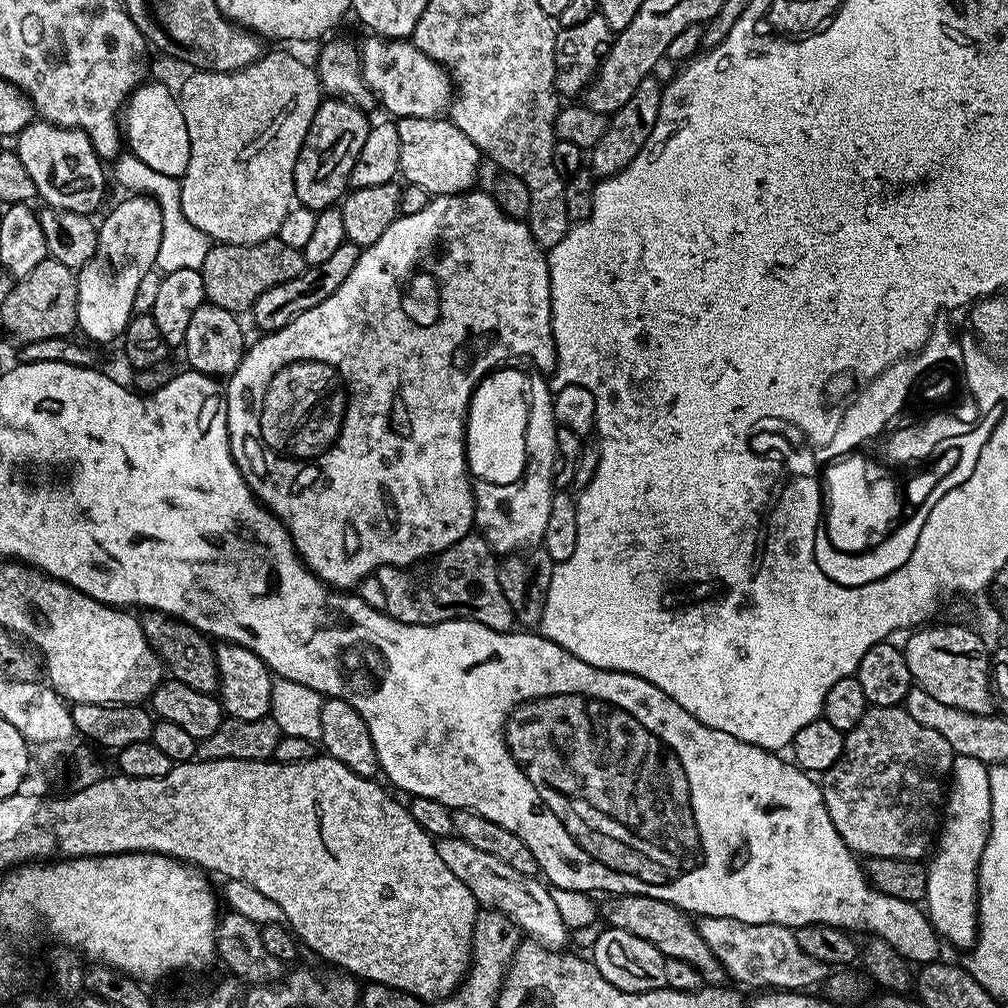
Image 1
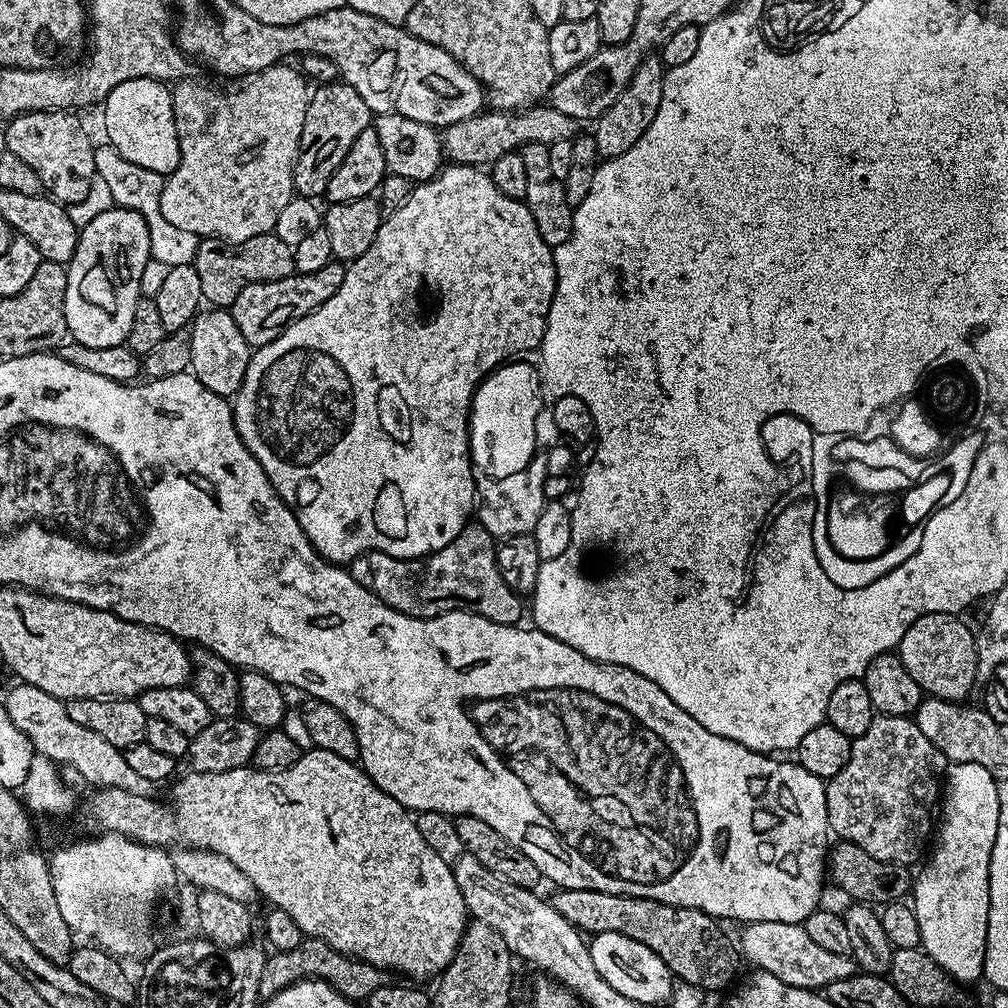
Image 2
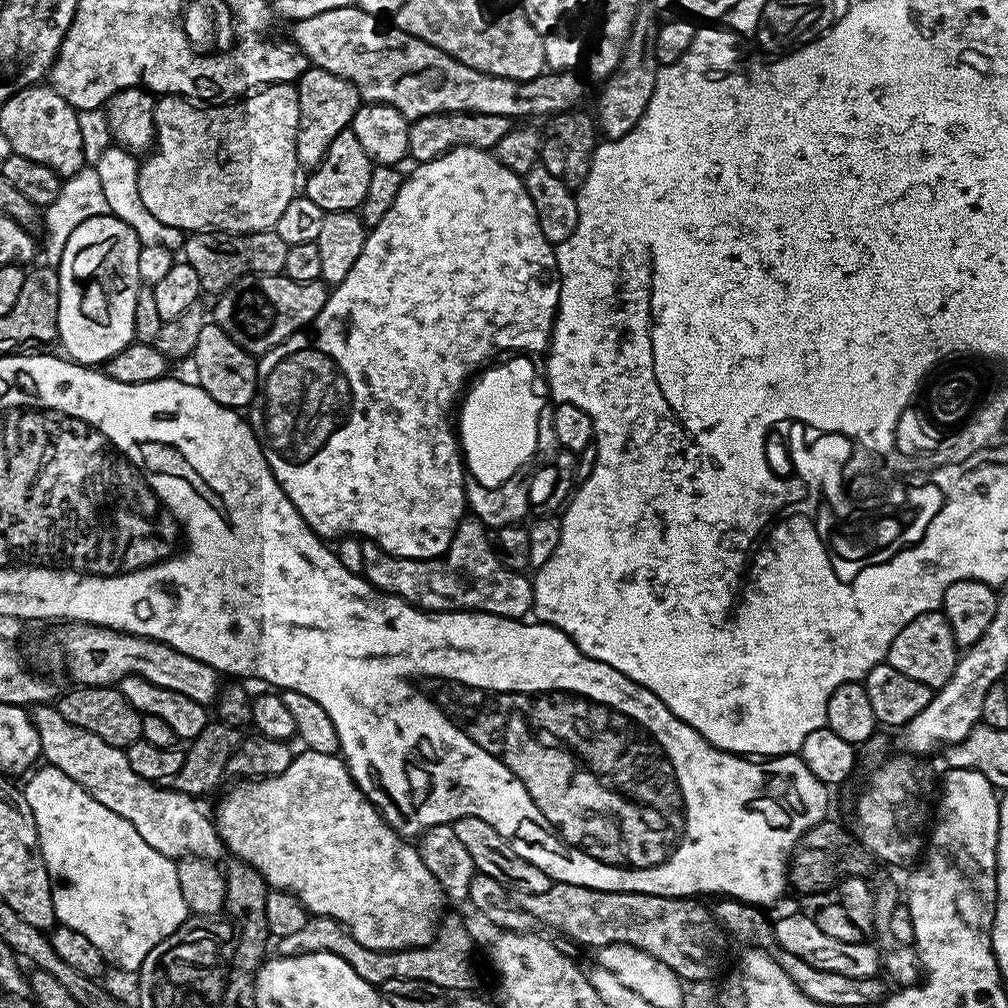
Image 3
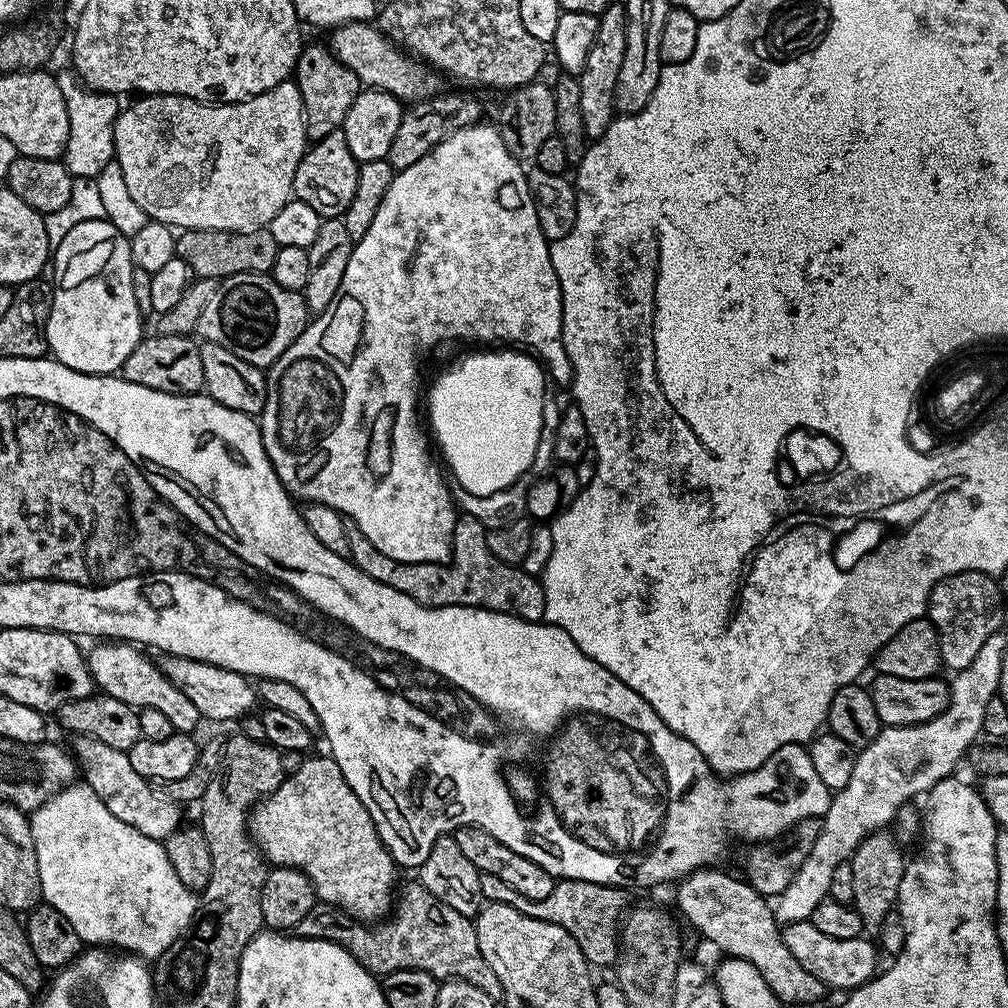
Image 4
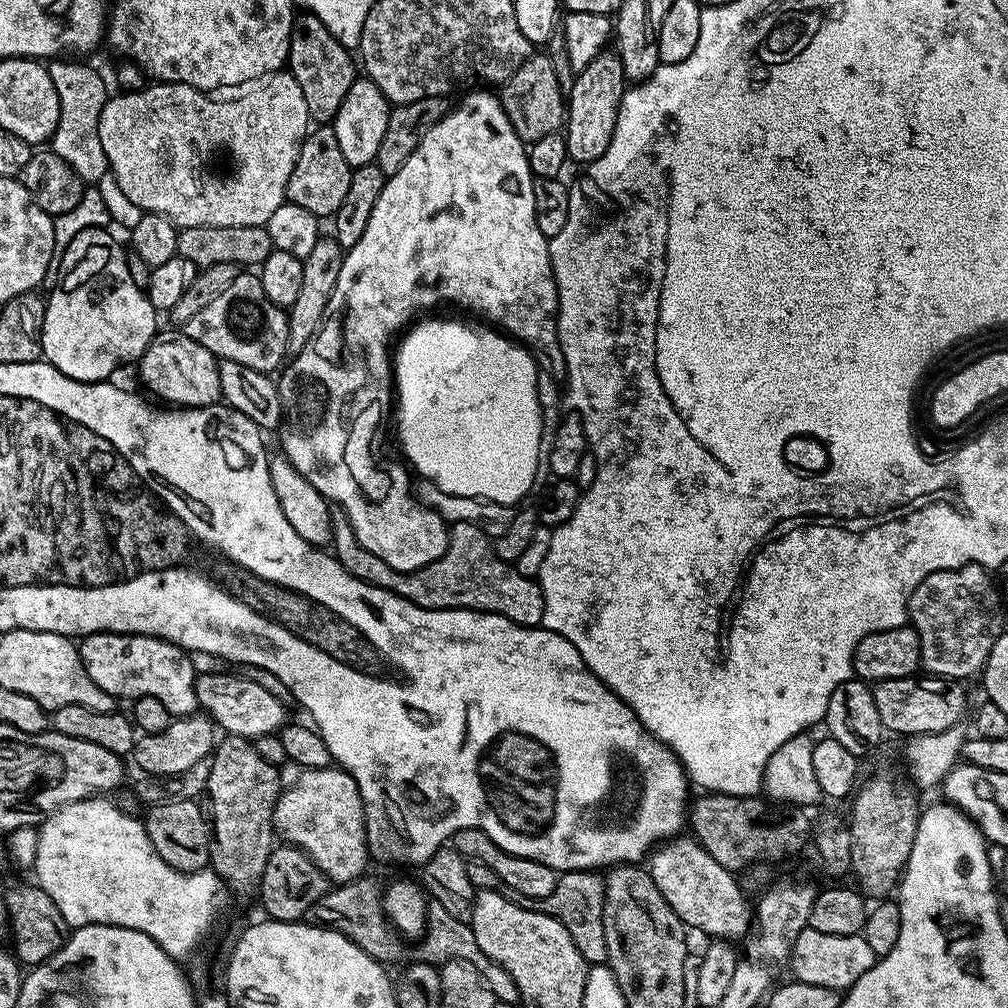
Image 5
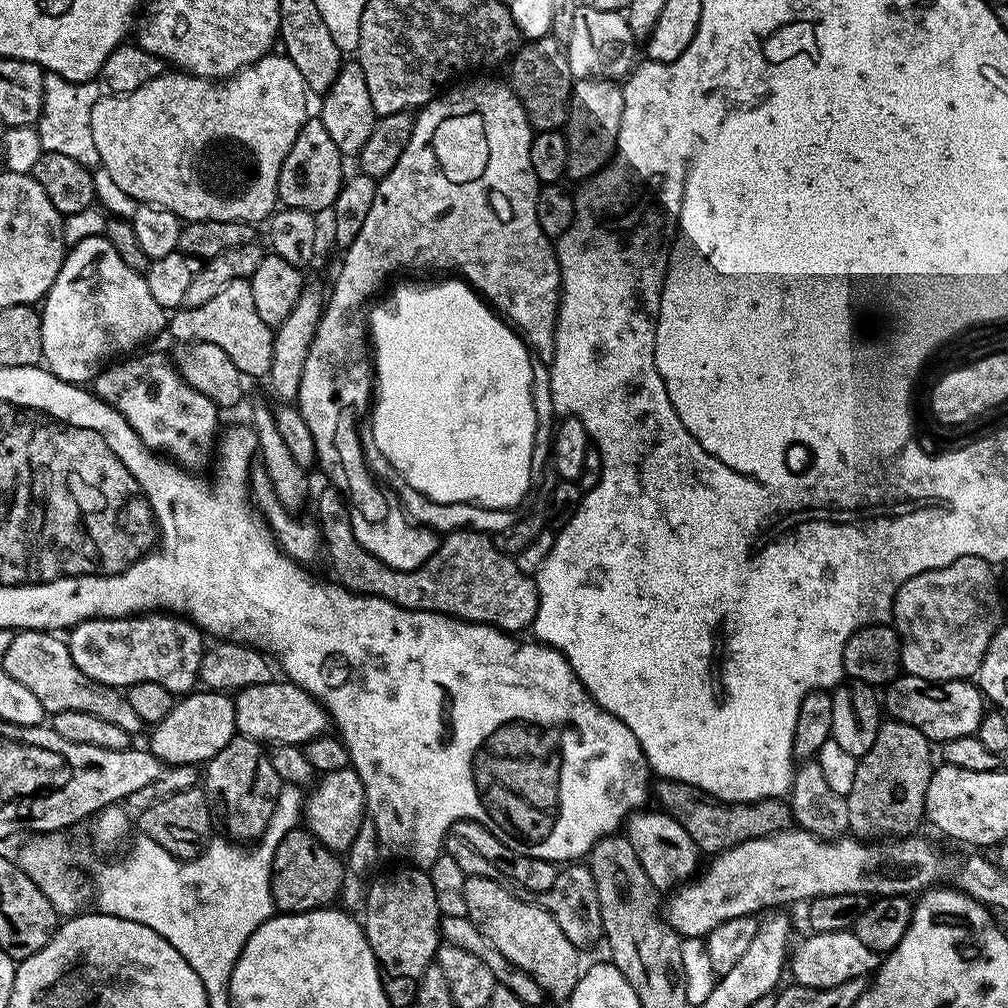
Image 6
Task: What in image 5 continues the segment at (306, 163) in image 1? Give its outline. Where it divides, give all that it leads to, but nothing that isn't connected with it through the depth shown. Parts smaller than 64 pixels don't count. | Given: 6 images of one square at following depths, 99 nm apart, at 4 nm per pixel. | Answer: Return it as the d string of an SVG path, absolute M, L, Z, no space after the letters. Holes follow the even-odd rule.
M301 11L293 19L286 68L292 73L298 86L302 86L302 94L306 98L306 110L309 117L320 126L327 125L336 119L338 106L342 106L342 98L346 98L346 90L350 90L350 86L358 78L358 64L353 53L344 48L342 42L338 42L338 38L334 38L334 34L330 34L330 30L326 30L326 26L322 26L322 22L318 22L318 18L314 18L314 14L305 11Z

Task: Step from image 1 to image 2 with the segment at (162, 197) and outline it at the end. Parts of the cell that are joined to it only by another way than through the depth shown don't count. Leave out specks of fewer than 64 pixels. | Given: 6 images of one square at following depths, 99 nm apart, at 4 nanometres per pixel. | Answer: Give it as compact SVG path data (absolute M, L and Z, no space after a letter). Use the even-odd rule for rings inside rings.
M102 142L101 144L99 143L95 147L96 174L108 183L113 203L117 207L132 209L146 218L147 228L150 230L152 259L163 262L168 267L192 264L195 261L201 237L188 230L181 230L178 226L171 225L170 222L166 221L166 218L163 218L160 202L165 177L124 160L110 143Z

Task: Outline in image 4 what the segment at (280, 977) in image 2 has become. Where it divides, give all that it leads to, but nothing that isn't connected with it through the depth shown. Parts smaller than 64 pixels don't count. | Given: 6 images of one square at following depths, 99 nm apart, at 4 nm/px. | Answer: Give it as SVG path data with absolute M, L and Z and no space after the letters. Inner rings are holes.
M412 882L403 888L404 885L399 889L398 899L394 904L394 914L379 922L355 920L353 916L346 914L340 908L318 902L312 907L310 914L306 914L298 921L298 926L294 929L295 935L307 940L329 940L342 946L367 972L371 972L377 978L389 976L390 973L398 970L413 968L422 970L441 982L465 980L478 986L478 990L486 990L486 994L490 994L492 1000L499 1001L502 997L502 982L498 982L494 970L490 970L486 958L482 958L482 950L478 950L478 934L475 923L469 917L458 914L458 910L446 906L446 902L434 898L434 894L430 894L430 890L426 890L426 886L422 886L419 882Z

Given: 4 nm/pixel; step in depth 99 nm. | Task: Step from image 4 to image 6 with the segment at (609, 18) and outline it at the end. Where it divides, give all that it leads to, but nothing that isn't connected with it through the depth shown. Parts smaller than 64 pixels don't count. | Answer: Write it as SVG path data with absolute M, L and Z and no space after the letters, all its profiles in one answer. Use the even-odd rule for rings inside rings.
M576 80L572 85L572 97L568 99L568 171L567 179L575 182L589 180L596 172L609 165L616 153L618 130L622 126L624 90L614 80Z

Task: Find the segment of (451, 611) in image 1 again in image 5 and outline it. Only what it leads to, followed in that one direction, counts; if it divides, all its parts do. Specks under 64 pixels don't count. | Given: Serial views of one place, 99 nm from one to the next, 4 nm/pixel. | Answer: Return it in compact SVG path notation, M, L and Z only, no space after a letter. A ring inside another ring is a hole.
M330 503L329 512L331 551L342 562L342 566L354 574L354 578L362 578L362 582L370 582L370 586L390 590L423 608L468 608L472 612L493 612L502 618L510 618L510 622L524 628L543 625L543 588L533 577L518 574L509 561L498 558L488 533L478 525L465 520L455 521L448 533L448 548L442 558L413 572L403 572L382 562L378 554L370 554L370 550L358 542L358 534L354 534L354 526L341 504Z

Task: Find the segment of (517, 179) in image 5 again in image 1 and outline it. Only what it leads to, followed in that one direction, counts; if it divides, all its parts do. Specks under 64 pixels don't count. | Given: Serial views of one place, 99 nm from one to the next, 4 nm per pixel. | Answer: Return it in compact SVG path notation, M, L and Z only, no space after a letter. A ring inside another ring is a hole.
M469 190L460 192L456 196L432 196L428 205L423 210L418 210L418 214L399 215L390 226L382 233L382 238L374 242L369 248L361 251L358 262L354 262L354 270L350 270L350 278L326 298L326 302L318 302L310 310L298 314L284 328L276 332L269 332L261 335L260 341L256 345L249 347L245 351L244 357L240 360L240 365L235 368L231 376L226 380L226 395L228 397L228 441L232 447L232 457L250 490L255 494L257 500L275 514L280 521L288 528L288 533L292 536L292 541L296 547L296 553L304 559L304 565L308 567L313 574L320 579L323 584L337 590L352 590L357 587L360 581L373 575L376 569L387 564L399 564L407 566L417 562L423 562L437 552L446 550L454 542L458 542L463 536L469 535L473 531L476 497L472 491L472 481L468 471L468 453L466 451L466 421L468 419L468 405L472 402L472 393L476 391L476 385L489 375L493 370L499 369L505 362L516 362L519 356L525 356L532 360L533 369L541 373L548 374L556 366L556 343L552 333L552 295L550 294L550 274L548 273L548 258L545 249L540 247L539 242L530 234L527 223L524 220L515 220L510 218L496 204L496 199L487 191Z

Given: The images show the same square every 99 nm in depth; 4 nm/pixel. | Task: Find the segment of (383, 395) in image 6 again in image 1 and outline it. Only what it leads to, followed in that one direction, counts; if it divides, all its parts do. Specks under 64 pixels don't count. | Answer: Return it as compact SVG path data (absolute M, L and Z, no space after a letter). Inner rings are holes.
M504 366L484 377L472 393L472 402L468 405L466 421L466 451L468 453L468 471L480 472L488 480L512 480L520 472L520 460L526 454L526 426L528 414L528 376L520 373L516 366Z

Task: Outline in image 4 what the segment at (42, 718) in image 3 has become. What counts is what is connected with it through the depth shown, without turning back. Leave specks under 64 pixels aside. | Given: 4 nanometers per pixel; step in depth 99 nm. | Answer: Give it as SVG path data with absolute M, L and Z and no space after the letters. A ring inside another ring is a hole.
M72 736L70 742L71 751L82 765L83 779L94 790L94 794L102 798L106 810L110 810L114 818L122 818L122 822L126 822L126 826L134 826L138 834L146 834L146 838L161 842L181 827L181 805L165 796L163 791L156 789L155 792L152 789L155 787L132 769L128 753L114 750L114 746L106 746L106 742L98 742L89 736Z

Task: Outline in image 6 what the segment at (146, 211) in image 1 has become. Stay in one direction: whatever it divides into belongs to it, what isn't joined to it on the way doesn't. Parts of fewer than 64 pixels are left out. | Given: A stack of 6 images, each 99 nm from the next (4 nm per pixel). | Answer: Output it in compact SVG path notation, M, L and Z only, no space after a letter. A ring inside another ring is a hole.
M99 235L84 238L67 249L64 264L58 270L58 278L54 278L42 301L40 321L43 363L58 378L84 386L95 380L100 369L115 361L121 353L131 353L144 346L139 344L146 343L151 336L163 333L166 328L166 310L154 302L154 294L150 294L147 279L122 262L118 250L114 250L107 236Z

